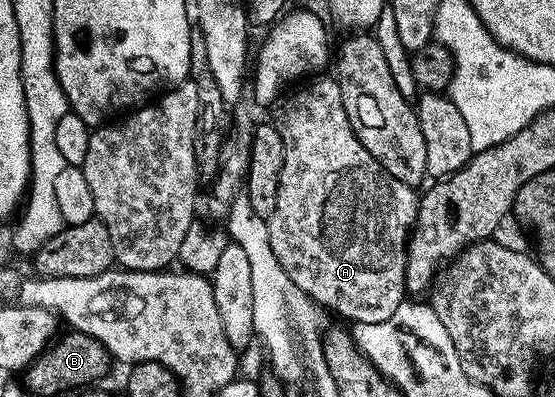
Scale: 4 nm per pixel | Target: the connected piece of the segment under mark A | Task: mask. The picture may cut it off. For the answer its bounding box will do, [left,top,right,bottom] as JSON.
[266,78,419,323]

